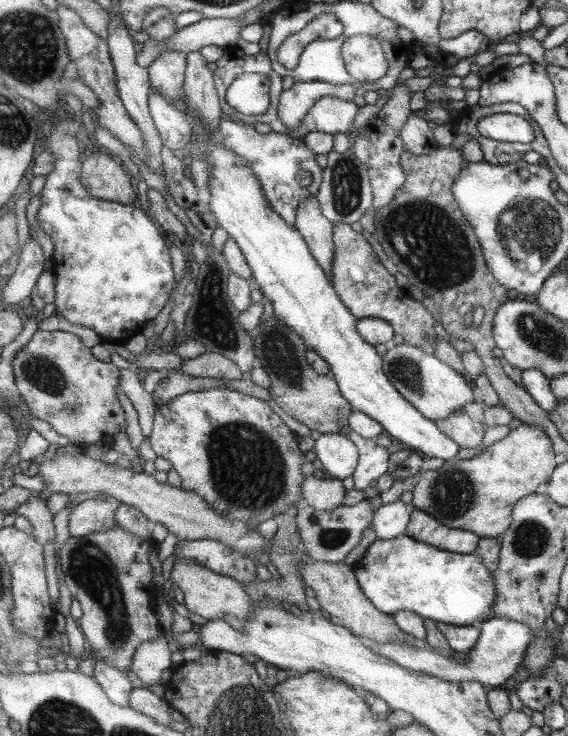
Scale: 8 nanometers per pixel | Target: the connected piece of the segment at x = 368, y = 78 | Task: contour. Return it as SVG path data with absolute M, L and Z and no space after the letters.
M373 36L349 37L344 41L340 53L345 70L358 84L375 83L388 71L383 50Z

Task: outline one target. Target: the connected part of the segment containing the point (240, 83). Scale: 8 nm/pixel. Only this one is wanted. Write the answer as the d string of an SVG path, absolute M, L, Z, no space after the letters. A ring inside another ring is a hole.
M255 73L237 75L226 88L226 106L245 117L263 115L268 107L269 86L270 81L266 75Z

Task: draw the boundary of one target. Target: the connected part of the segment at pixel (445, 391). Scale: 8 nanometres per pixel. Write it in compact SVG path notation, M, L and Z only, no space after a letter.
M389 345L383 356L383 371L396 391L413 404L421 416L431 421L443 420L465 404L478 401L474 384L466 376L441 362L431 352L415 345Z

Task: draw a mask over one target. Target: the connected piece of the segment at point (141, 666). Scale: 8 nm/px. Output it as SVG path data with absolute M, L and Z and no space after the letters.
M165 633L155 639L147 640L136 649L132 657L130 670L140 680L148 685L157 684L162 670L172 668L171 652L167 646L168 638Z

